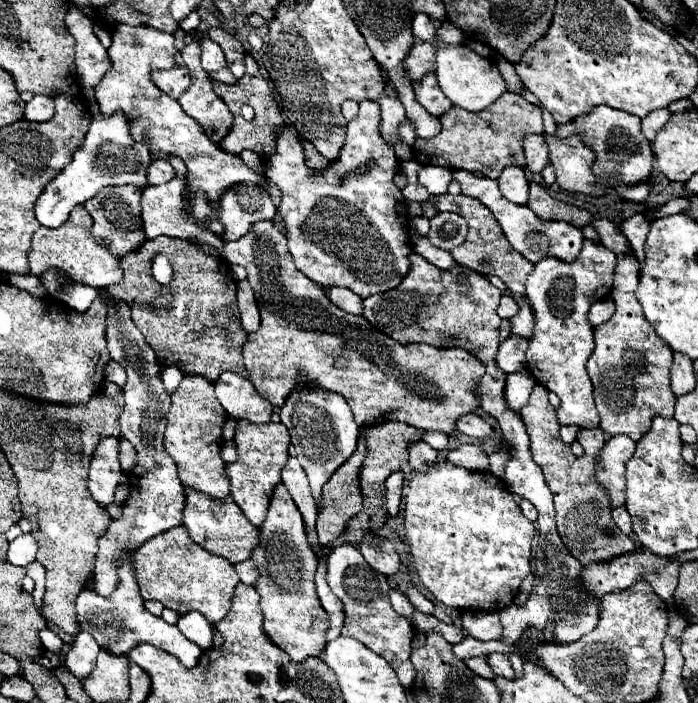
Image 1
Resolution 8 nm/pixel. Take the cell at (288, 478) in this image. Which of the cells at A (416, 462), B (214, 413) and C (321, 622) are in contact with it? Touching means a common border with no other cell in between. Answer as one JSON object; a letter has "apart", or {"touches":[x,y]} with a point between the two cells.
{"A":"apart","B":"apart","C":{"touches":[301,516]}}

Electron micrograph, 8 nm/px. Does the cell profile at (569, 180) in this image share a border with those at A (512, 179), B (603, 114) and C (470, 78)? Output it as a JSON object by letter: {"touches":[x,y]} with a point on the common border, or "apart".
{"A":"apart","B":{"touches":[593,154]},"C":"apart"}

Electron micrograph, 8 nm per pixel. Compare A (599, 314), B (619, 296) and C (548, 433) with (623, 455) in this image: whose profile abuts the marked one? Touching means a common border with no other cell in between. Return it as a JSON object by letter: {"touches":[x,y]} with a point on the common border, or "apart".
{"A":"apart","B":{"touches":[625,435]},"C":{"touches":[595,476]}}

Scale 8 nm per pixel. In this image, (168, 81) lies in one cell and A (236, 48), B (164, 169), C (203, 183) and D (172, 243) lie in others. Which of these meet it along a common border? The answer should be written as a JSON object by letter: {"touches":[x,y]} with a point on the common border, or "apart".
{"A":"apart","B":"apart","C":{"touches":[156,84]},"D":"apart"}

